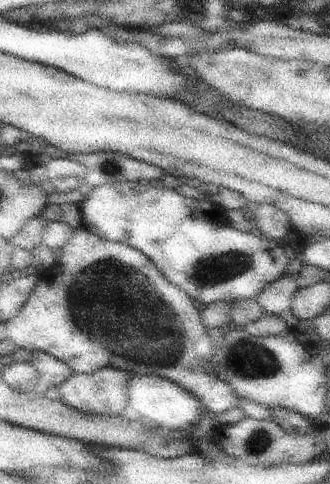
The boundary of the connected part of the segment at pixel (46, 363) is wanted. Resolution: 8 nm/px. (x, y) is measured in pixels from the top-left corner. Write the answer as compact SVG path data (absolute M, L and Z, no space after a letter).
M33 351L31 364L39 373L39 384L35 392L44 395L51 386L63 384L74 372L66 362L45 351Z

